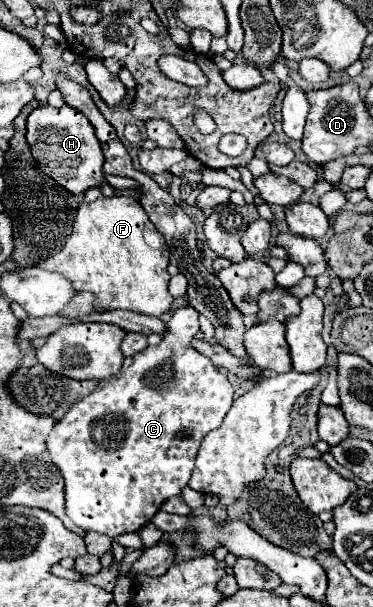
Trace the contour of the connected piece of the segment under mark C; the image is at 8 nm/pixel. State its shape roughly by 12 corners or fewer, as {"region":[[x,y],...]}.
{"region":[[192,306],[46,438],[66,516],[138,532],[234,388]]}

